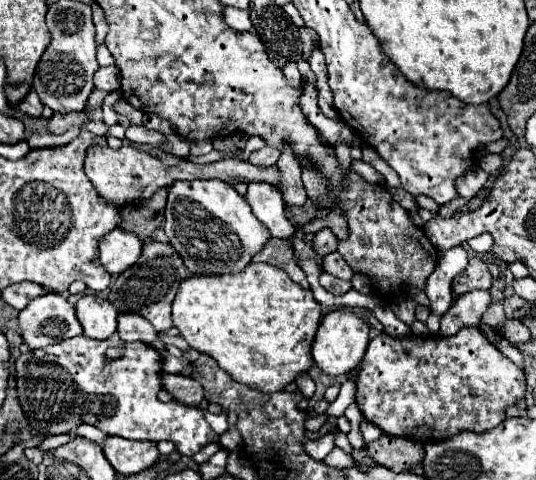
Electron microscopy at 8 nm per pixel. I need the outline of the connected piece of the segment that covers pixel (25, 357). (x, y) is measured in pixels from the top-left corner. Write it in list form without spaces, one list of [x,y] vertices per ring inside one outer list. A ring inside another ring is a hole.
[[[114,333],[110,339],[94,341],[84,335],[62,339],[56,345],[42,347],[42,349],[30,349],[20,353],[16,359],[16,391],[20,399],[20,407],[26,415],[26,423],[30,425],[32,435],[48,437],[48,435],[62,435],[76,431],[78,425],[88,423],[104,431],[106,435],[118,435],[124,439],[136,439],[136,441],[172,441],[180,455],[194,457],[200,449],[204,449],[208,443],[218,441],[218,435],[204,419],[202,411],[196,407],[188,407],[178,401],[162,403],[156,399],[158,391],[162,389],[162,357],[160,353],[146,343],[134,341],[126,343],[120,339],[118,333]],[[122,345],[124,355],[118,359],[106,359],[106,349]]]

